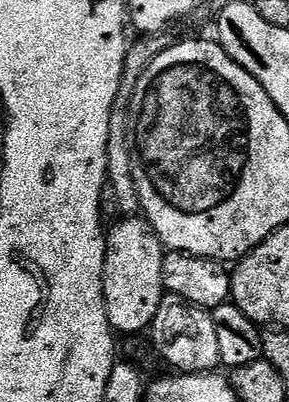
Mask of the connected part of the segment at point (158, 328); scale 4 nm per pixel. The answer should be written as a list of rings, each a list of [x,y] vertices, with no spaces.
[[[165,293],[158,304],[158,312],[154,312],[154,320],[150,327],[152,346],[160,353],[160,358],[166,365],[172,366],[173,371],[181,374],[207,374],[215,371],[220,366],[218,356],[218,335],[214,329],[214,320],[211,313],[203,306],[196,306],[192,302],[182,300],[182,296]]]

